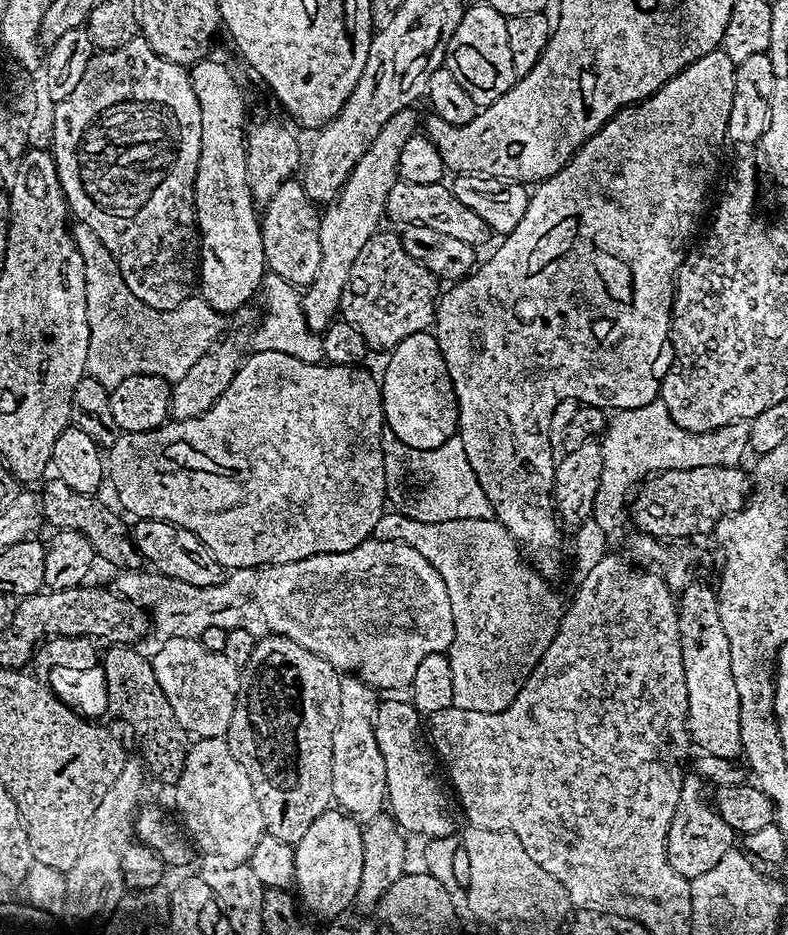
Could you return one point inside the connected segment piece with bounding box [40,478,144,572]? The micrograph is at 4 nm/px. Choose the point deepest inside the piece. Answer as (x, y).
(64, 508)

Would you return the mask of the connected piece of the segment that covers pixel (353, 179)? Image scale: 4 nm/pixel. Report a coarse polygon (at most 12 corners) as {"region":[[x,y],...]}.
{"region":[[399,111],[320,219],[322,266],[301,297],[326,332],[381,227],[418,118]]}

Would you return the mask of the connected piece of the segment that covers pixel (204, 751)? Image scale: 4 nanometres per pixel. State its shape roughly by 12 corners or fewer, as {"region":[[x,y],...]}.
{"region":[[200,738],[174,785],[209,857],[248,862],[266,836],[258,784],[227,739]]}

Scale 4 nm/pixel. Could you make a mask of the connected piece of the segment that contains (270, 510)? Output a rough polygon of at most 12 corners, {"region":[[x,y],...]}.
{"region":[[265,347],[110,484],[228,570],[363,548],[384,518],[367,367]]}

